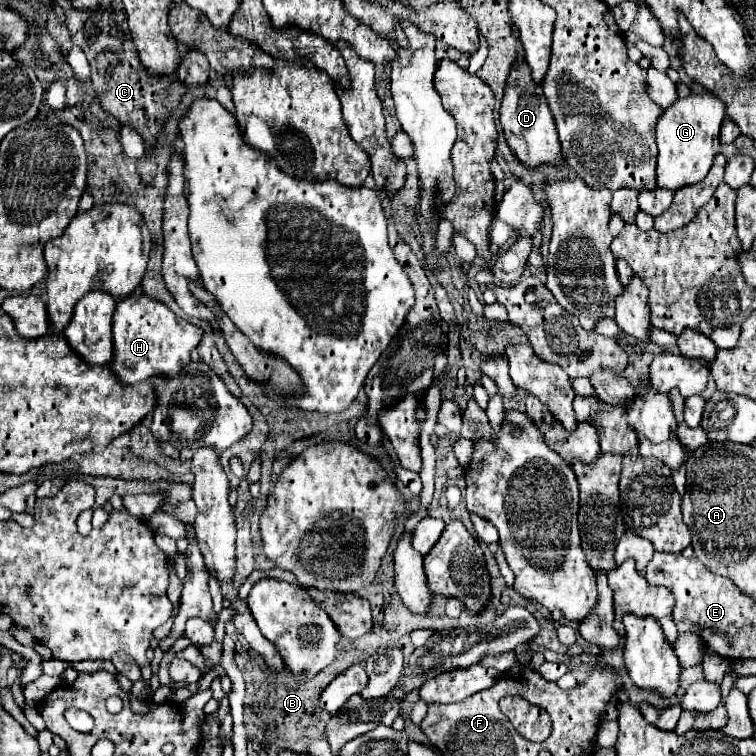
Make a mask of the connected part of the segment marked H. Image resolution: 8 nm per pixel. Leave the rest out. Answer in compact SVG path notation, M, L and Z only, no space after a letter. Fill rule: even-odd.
M127 296L117 300L113 314L113 370L121 382L147 380L157 374L177 376L191 358L191 350L201 342L203 330L171 312L151 296Z

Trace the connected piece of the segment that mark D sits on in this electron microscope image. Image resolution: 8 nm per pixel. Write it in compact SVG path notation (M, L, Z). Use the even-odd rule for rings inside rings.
M515 58L507 84L505 84L505 96L501 102L501 112L499 120L503 124L503 132L507 138L507 144L511 146L513 154L527 164L529 168L537 168L539 164L563 164L561 158L561 144L557 138L557 128L553 114L547 108L547 100L543 94L541 84L533 82L531 78L531 68L527 66L525 58Z

